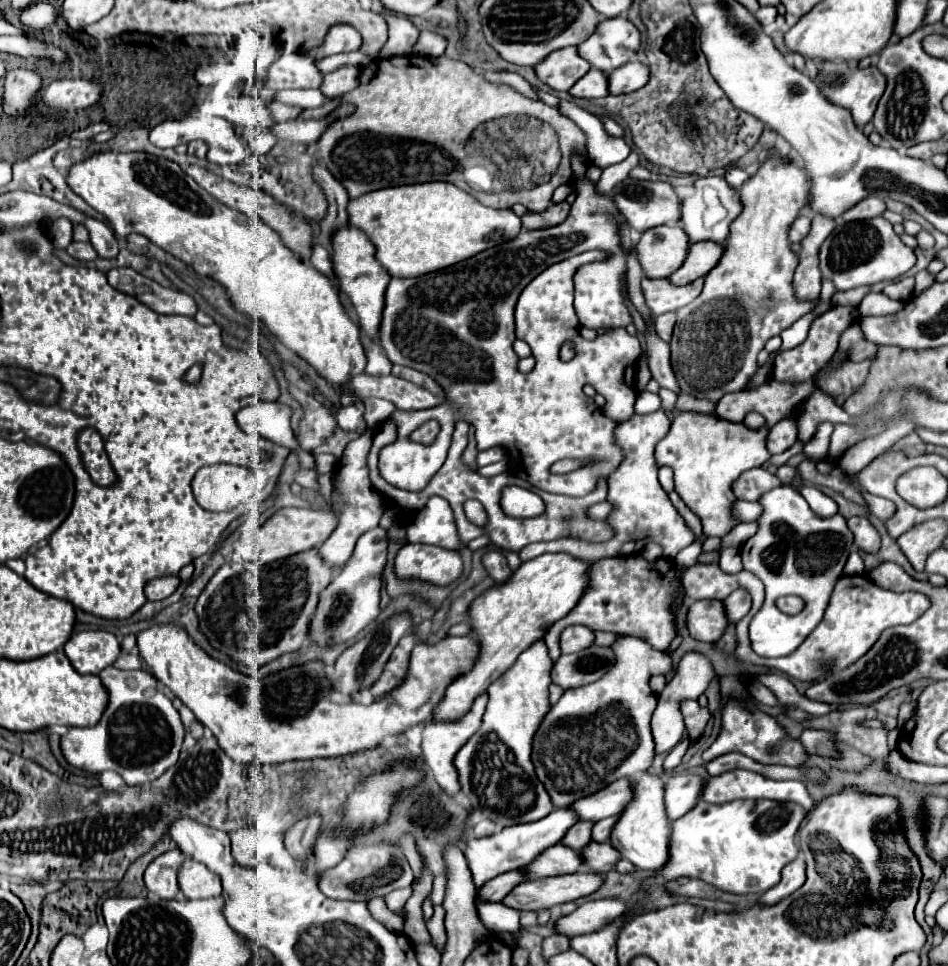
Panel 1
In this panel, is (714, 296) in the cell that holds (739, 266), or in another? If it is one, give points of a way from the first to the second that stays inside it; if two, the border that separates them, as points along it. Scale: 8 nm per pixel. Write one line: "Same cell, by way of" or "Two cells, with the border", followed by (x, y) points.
Same cell, by way of (731, 277)

